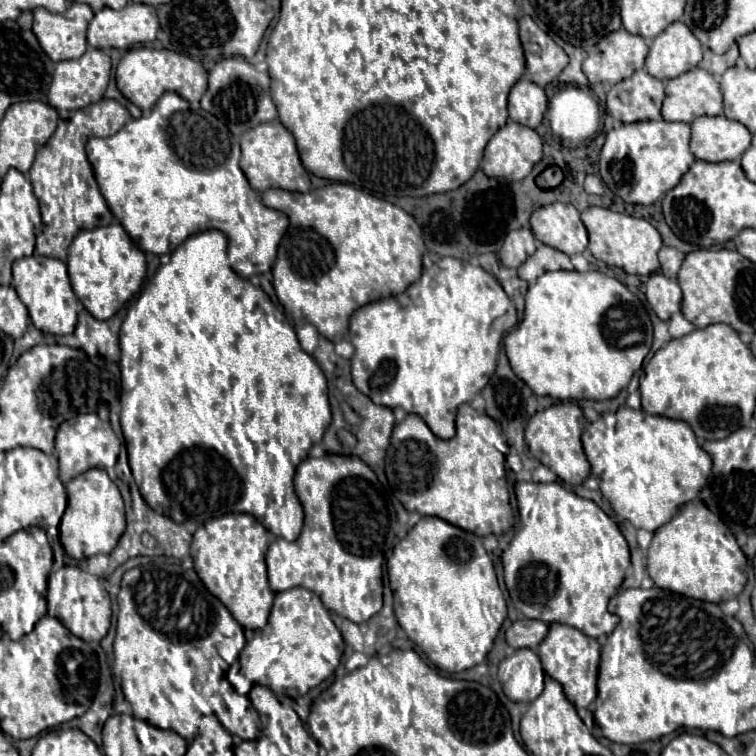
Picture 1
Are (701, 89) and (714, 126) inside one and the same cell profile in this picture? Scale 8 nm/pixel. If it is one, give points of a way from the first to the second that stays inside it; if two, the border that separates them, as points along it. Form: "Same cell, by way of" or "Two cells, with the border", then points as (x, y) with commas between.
Two cells, with the border (690, 124), (695, 119), (701, 118), (702, 116), (724, 115)

